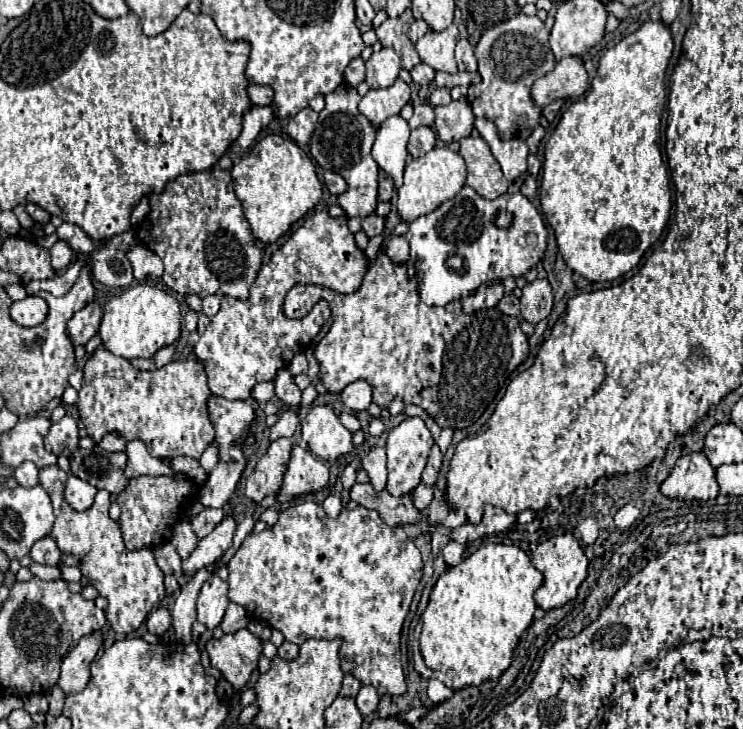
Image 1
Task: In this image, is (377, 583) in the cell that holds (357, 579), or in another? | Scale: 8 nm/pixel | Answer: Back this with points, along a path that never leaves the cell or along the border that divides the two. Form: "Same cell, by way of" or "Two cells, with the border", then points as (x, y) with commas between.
Same cell, by way of (374, 580)

